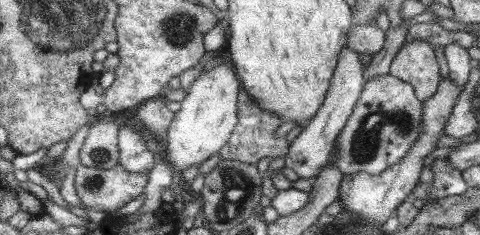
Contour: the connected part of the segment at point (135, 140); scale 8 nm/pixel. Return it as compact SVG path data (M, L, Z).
M123 124L117 130L118 164L131 174L147 172L153 166L154 153L145 146L143 133L136 126Z

